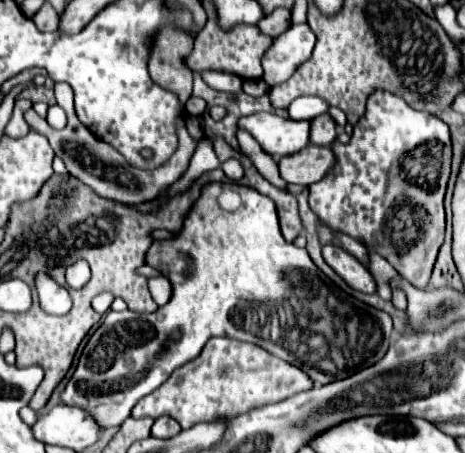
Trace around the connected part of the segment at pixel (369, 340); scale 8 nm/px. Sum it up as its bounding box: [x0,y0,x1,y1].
[60,183,392,429]

